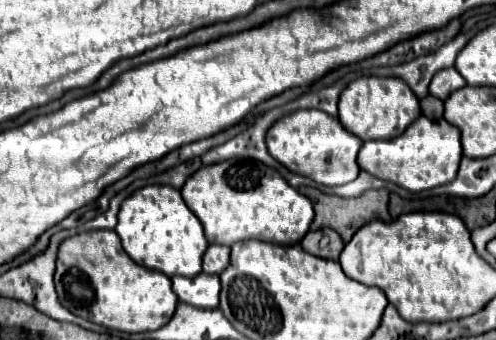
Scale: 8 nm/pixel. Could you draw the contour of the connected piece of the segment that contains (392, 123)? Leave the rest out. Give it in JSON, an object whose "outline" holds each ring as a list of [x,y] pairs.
{"outline":[[[361,76],[347,84],[339,98],[339,120],[345,130],[353,132],[361,140],[389,140],[415,122],[421,116],[419,98],[409,90],[407,82],[397,76]]]}

